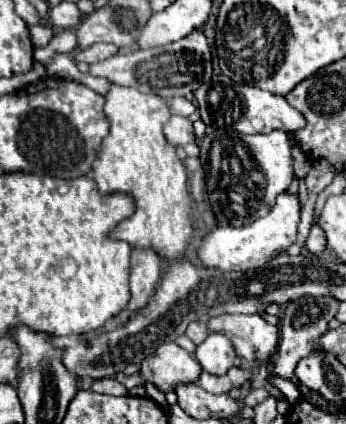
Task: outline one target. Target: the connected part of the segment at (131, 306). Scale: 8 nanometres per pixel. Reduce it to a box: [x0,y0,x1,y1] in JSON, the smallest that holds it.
[113,249,161,325]

